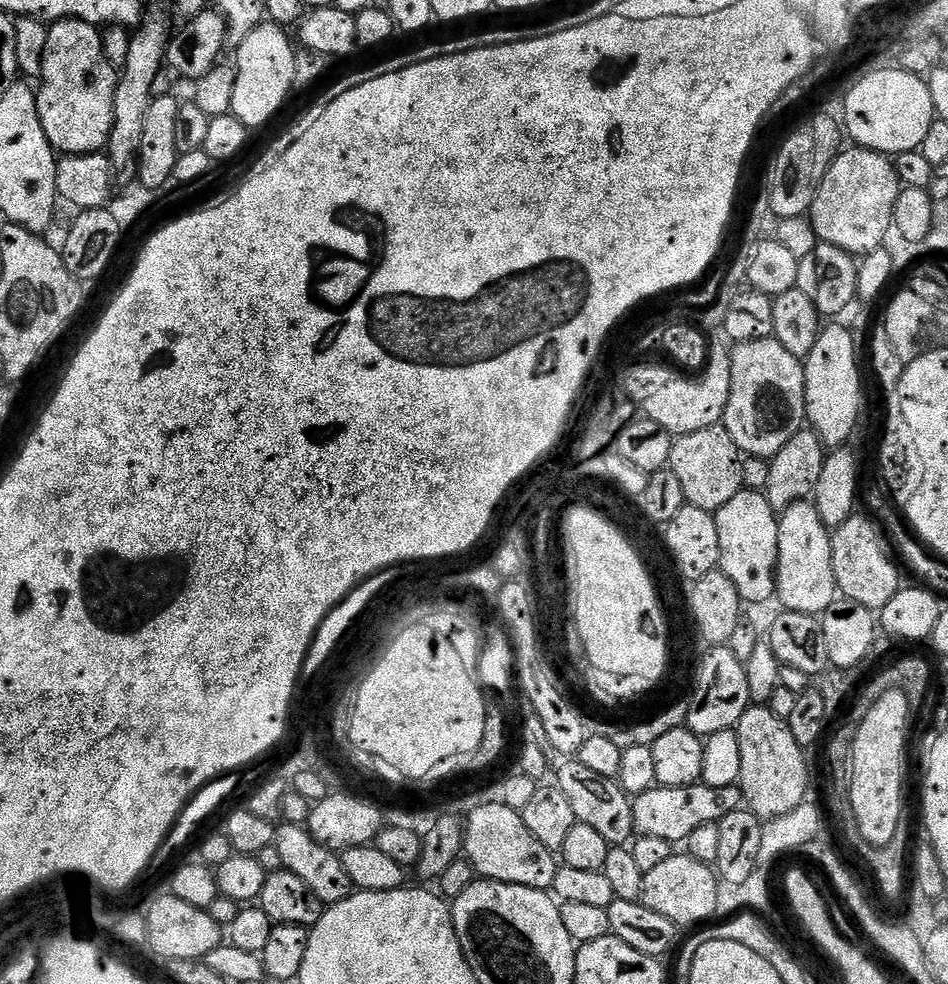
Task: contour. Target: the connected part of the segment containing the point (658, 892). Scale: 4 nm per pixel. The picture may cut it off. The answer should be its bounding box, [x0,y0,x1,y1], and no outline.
[642,854,721,926]

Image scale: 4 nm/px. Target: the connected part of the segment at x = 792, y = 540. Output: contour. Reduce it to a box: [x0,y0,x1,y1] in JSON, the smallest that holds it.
[776,500,838,616]

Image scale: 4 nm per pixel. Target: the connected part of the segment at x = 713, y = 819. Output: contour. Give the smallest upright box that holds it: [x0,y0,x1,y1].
[632,782,742,842]

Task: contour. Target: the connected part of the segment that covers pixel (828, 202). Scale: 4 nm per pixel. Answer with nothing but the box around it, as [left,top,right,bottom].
[810,146,902,258]

